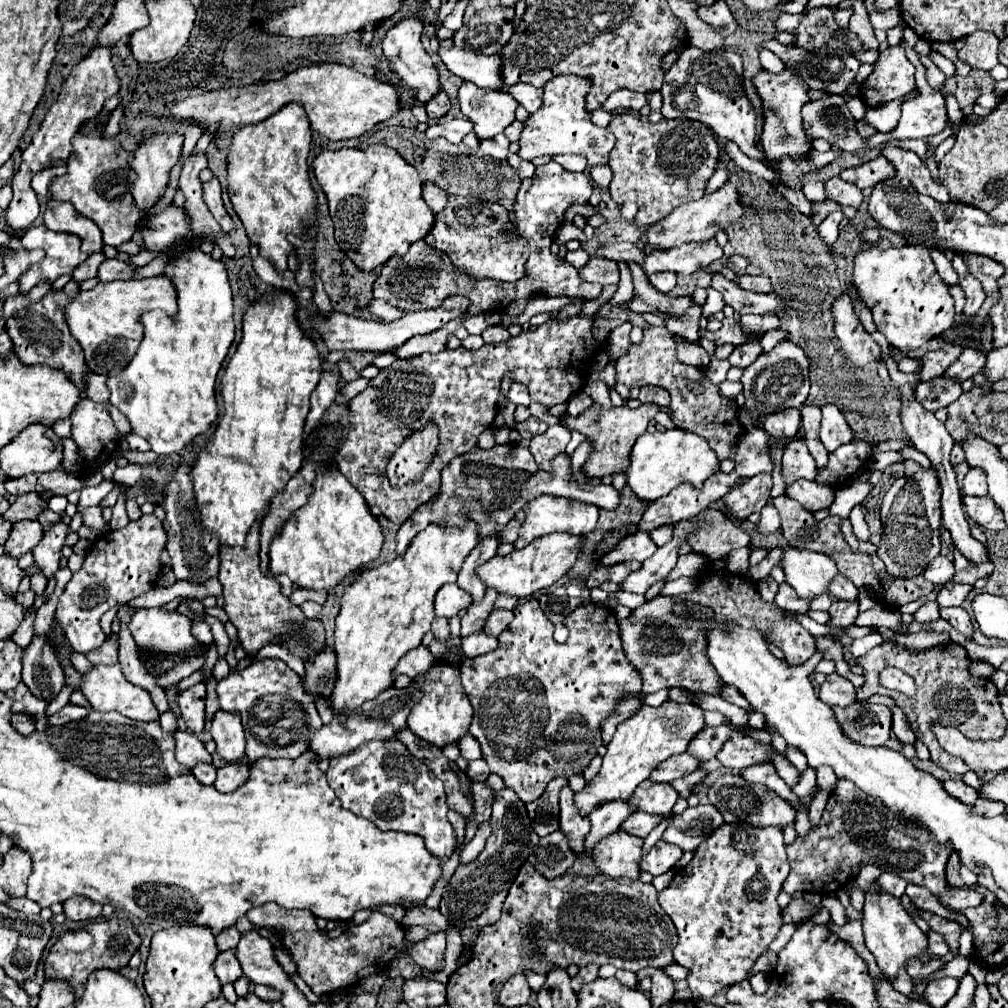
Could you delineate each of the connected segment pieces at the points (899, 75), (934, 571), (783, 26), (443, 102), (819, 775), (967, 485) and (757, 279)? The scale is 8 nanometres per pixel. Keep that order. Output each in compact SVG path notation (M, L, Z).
M888 46L880 52L874 72L862 84L862 100L876 108L908 94L914 88L914 72L916 68L908 62L904 48Z
M938 556L932 560L932 564L926 568L924 578L932 584L946 584L954 576L954 564L946 556Z
M780 14L776 18L776 28L778 30L786 30L786 32L792 32L796 28L796 24L800 24L800 16L802 14Z
M442 90L442 92L438 92L428 104L426 104L426 112L430 119L439 119L442 116L446 116L448 112L450 112L450 108L452 108L452 102L450 102L450 98L448 98L448 94Z
M828 766L818 768L816 770L816 784L818 784L818 788L824 788L824 790L832 792L834 786L836 786L836 774Z
M970 468L962 482L962 496L984 496L986 480L982 480L980 468Z
M762 274L762 276L740 276L738 286L744 290L752 290L752 292L774 292L770 278L766 274Z

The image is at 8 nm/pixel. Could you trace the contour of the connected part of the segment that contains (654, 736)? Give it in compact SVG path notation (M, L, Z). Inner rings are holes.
M664 702L658 708L642 706L632 718L622 722L608 744L608 752L602 758L600 772L588 782L580 792L574 794L576 806L582 816L590 816L590 812L598 804L606 804L612 800L628 800L636 786L644 782L650 772L666 758L674 754L682 754L688 742L704 728L702 708L694 704L678 704L678 702Z

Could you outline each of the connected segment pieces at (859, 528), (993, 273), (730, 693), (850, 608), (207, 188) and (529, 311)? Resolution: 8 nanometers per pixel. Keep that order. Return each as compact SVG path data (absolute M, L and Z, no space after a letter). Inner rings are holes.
M861 504L856 505L852 509L852 511L849 515L849 520L852 524L856 537L861 541L868 542L869 537L870 537L870 531L869 531L868 525L864 519Z
M966 252L962 256L964 256L964 262L968 264L968 270L972 272L972 276L976 276L982 282L982 288L986 292L984 304L978 311L979 316L974 316L972 320L973 328L976 332L979 331L982 322L989 318L987 316L990 310L998 303L1000 292L998 292L996 280L1006 272L1006 268L1002 264L996 264L994 260L988 260L986 256L972 256L972 254L966 254Z
M726 686L726 688L724 688L722 698L724 698L726 702L730 702L730 704L736 704L736 706L740 706L740 708L752 710L752 706L750 706L750 704L744 700L744 696L740 696L740 692L738 692L736 688L732 688L732 686Z
M832 600L832 606L830 606L828 612L832 616L828 626L846 628L846 626L850 626L856 620L858 604L852 604L852 602L846 602L846 600Z
M212 178L210 182L202 184L204 186L204 202L208 206L208 210L212 212L214 220L222 226L224 232L230 232L232 230L232 218L228 216L224 204L222 204L222 198L220 198L220 182L218 178Z
M546 296L530 298L524 314L520 314L520 316L516 316L516 318L512 318L512 316L508 316L508 314L502 314L502 316L504 316L504 324L502 324L502 326L508 326L508 324L512 324L512 322L524 324L524 322L528 322L532 316L536 316L536 314L540 314L540 312L560 312L566 304L570 304L570 298L566 298L566 296L560 296L560 298L546 298Z

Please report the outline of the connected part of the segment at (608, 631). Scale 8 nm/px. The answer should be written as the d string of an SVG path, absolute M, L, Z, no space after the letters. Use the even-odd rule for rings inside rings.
M534 596L526 598L512 612L514 620L498 636L498 648L462 662L462 686L474 708L470 734L478 738L484 760L490 770L502 776L504 784L508 784L508 788L512 788L518 798L528 804L540 798L552 778L582 774L582 770L596 756L596 748L602 746L600 724L608 718L608 710L614 710L622 698L622 692L640 692L642 680L624 656L618 620L614 610L606 604L588 600L570 612L564 618L564 626L570 632L566 644L558 644L552 638L554 624L540 610Z

